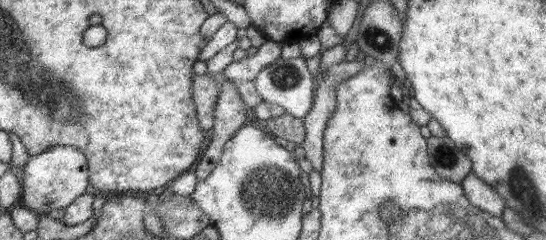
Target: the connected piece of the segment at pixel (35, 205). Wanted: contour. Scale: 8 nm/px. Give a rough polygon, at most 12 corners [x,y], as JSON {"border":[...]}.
{"border":[[57,145],[24,169],[22,206],[37,214],[86,193],[89,161]]}

